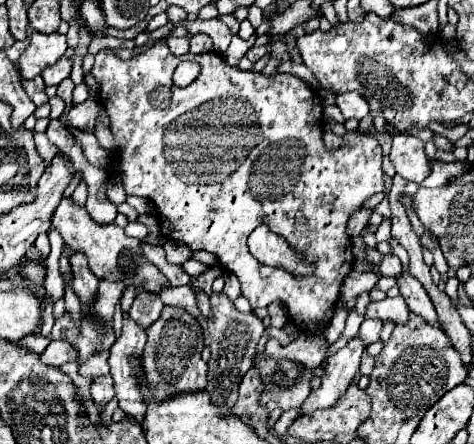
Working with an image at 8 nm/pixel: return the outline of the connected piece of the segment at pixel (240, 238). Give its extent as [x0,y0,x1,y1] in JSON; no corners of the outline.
[92,39,384,331]

